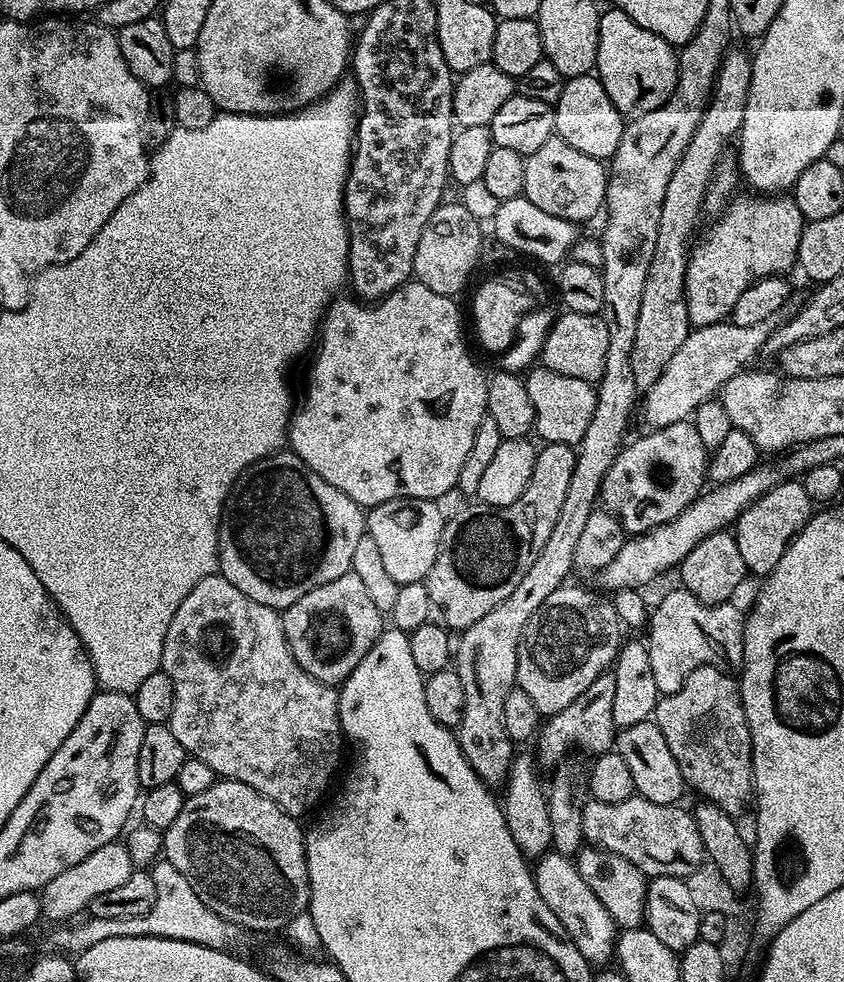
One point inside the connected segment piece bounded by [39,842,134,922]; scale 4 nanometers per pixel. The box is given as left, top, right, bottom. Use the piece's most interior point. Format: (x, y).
(70, 893)

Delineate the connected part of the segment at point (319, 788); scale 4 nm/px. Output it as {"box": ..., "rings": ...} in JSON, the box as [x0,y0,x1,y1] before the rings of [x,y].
{"box":[160,574,342,818],"rings":[[[219,574],[215,576],[207,576],[202,578],[202,582],[198,582],[198,586],[194,586],[194,590],[190,590],[190,594],[186,594],[186,598],[182,598],[182,606],[178,606],[178,611],[174,613],[174,618],[170,618],[170,630],[166,630],[166,638],[162,646],[162,662],[160,663],[162,671],[170,678],[170,682],[174,682],[174,710],[170,714],[167,726],[173,731],[174,737],[178,738],[178,742],[184,747],[185,753],[194,758],[202,758],[202,762],[206,762],[206,766],[210,766],[210,770],[214,770],[219,777],[223,779],[231,779],[246,782],[252,789],[258,790],[264,797],[270,798],[280,808],[286,810],[287,813],[297,818],[303,817],[302,814],[310,811],[325,794],[336,770],[340,764],[340,740],[342,744],[342,733],[340,731],[340,715],[338,714],[338,702],[340,697],[337,689],[331,684],[324,684],[320,680],[316,680],[310,674],[306,674],[306,670],[302,670],[302,666],[298,666],[298,662],[294,658],[294,654],[290,650],[290,646],[286,642],[286,634],[284,633],[284,622],[281,613],[270,606],[262,606],[262,602],[254,602],[254,598],[246,598],[246,594],[242,594],[242,590],[238,590],[238,586],[234,586],[234,582],[230,582],[226,577]]]}

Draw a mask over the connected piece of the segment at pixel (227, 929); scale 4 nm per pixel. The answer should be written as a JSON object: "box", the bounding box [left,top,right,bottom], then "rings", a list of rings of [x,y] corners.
{"box":[48,859,238,958],"rings":[[[157,859],[150,868],[154,878],[154,887],[157,896],[154,897],[154,906],[146,914],[138,914],[134,918],[98,918],[92,916],[88,920],[81,919],[81,924],[73,923],[71,926],[56,926],[48,936],[49,949],[60,954],[67,954],[75,958],[81,952],[90,950],[98,942],[106,942],[106,938],[118,938],[119,936],[157,936],[158,938],[170,938],[171,940],[185,940],[191,944],[201,944],[207,948],[221,950],[231,949],[236,940],[238,929],[229,920],[223,920],[198,894],[194,894],[194,886],[174,870],[174,866],[168,860]]]}

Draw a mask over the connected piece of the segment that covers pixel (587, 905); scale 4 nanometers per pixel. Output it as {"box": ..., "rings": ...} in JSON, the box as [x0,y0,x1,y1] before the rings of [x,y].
{"box":[534,850,618,965],"rings":[[[549,850],[535,861],[534,875],[538,894],[542,894],[546,906],[550,906],[550,910],[554,910],[554,915],[558,918],[558,922],[562,922],[562,926],[568,937],[574,942],[574,946],[578,946],[578,950],[586,957],[589,964],[607,965],[613,959],[616,950],[618,935],[616,920],[610,914],[610,910],[606,910],[606,906],[602,906],[602,902],[598,902],[594,890],[590,890],[590,886],[586,886],[582,874],[578,874],[575,859],[555,850]]]}

